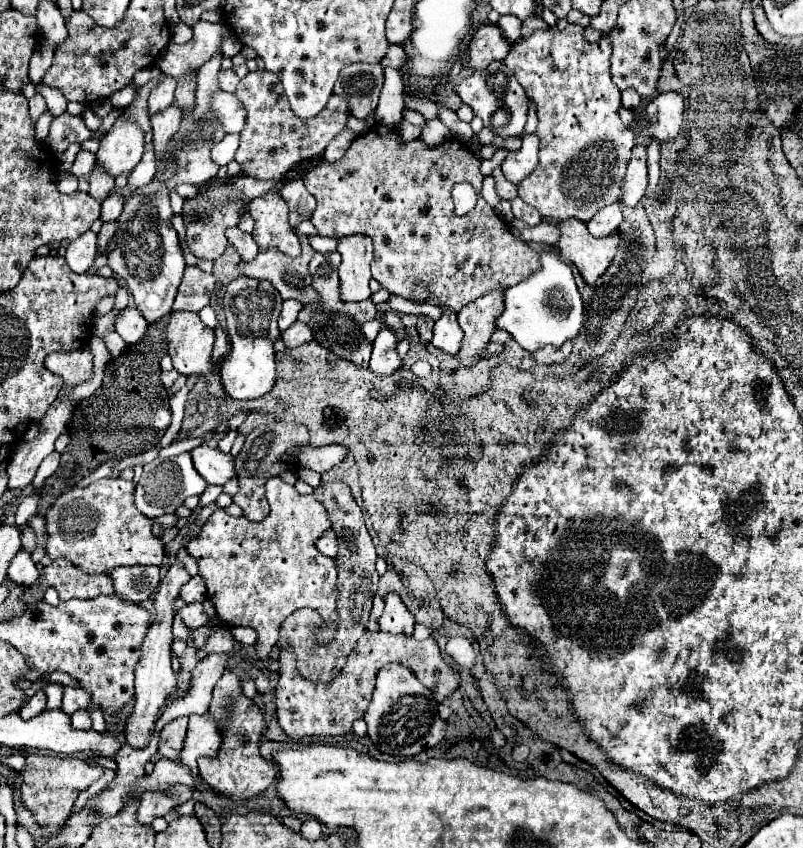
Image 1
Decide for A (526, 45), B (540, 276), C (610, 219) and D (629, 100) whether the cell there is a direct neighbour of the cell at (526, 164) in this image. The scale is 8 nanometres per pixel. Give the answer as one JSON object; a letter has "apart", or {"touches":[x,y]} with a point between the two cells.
{"A":{"touches":[538,159]},"B":"apart","C":"apart","D":"apart"}

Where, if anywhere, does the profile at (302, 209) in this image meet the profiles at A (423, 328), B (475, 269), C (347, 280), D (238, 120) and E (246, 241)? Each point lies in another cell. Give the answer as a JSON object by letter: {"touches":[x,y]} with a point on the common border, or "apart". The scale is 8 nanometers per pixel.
{"A":"apart","B":{"touches":[311,195]},"C":"apart","D":"apart","E":"apart"}

